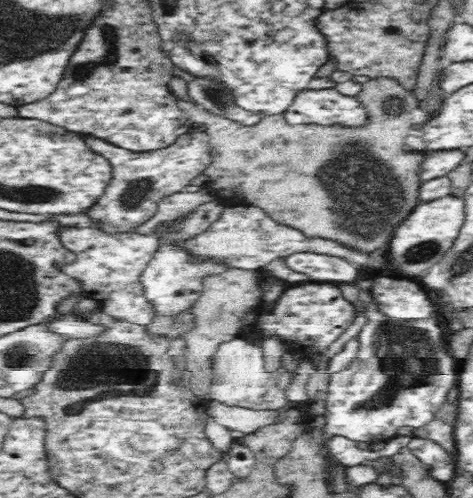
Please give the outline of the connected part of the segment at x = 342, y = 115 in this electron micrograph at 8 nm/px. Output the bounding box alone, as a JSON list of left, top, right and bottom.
[285,88,364,124]

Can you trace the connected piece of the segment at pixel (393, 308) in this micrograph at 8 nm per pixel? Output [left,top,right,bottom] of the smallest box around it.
[374,278,434,320]

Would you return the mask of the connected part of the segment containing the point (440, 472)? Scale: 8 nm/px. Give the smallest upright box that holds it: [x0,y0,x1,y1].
[406,437,454,482]

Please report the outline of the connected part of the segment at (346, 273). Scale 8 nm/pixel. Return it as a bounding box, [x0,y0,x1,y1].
[281,254,362,284]

